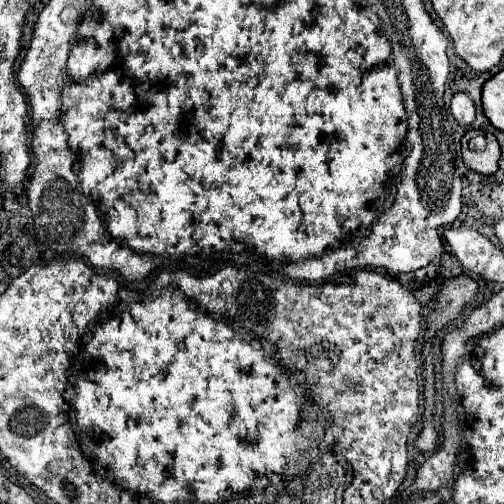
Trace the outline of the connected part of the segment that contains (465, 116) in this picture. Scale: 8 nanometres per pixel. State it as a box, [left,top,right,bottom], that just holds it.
[451,92,475,128]

